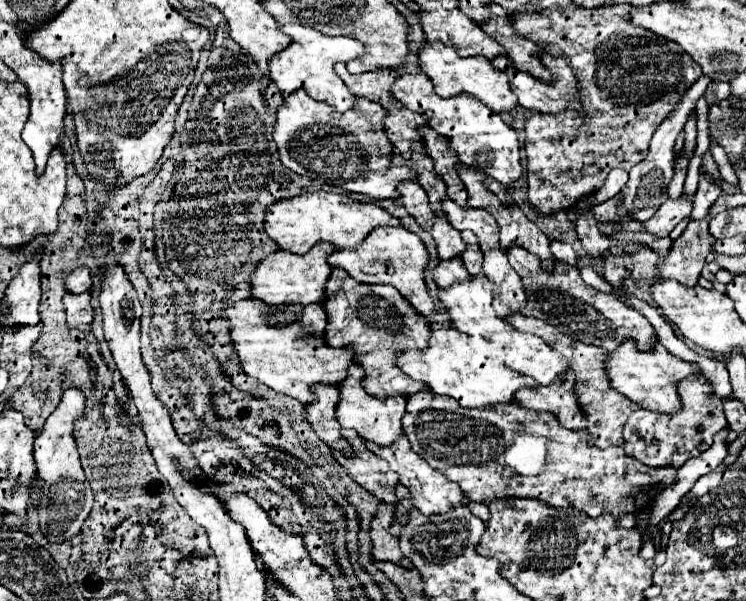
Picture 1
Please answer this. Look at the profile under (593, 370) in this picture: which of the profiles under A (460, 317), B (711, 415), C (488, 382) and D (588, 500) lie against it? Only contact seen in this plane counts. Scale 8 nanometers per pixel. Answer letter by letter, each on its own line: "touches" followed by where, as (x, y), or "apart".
A: touches (565, 359)
B: touches (624, 424)
C: apart
D: touches (597, 446)

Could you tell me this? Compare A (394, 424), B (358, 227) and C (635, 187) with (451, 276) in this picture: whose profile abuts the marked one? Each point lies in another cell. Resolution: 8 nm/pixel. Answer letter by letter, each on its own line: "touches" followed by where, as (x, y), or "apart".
A: apart
B: apart
C: apart

